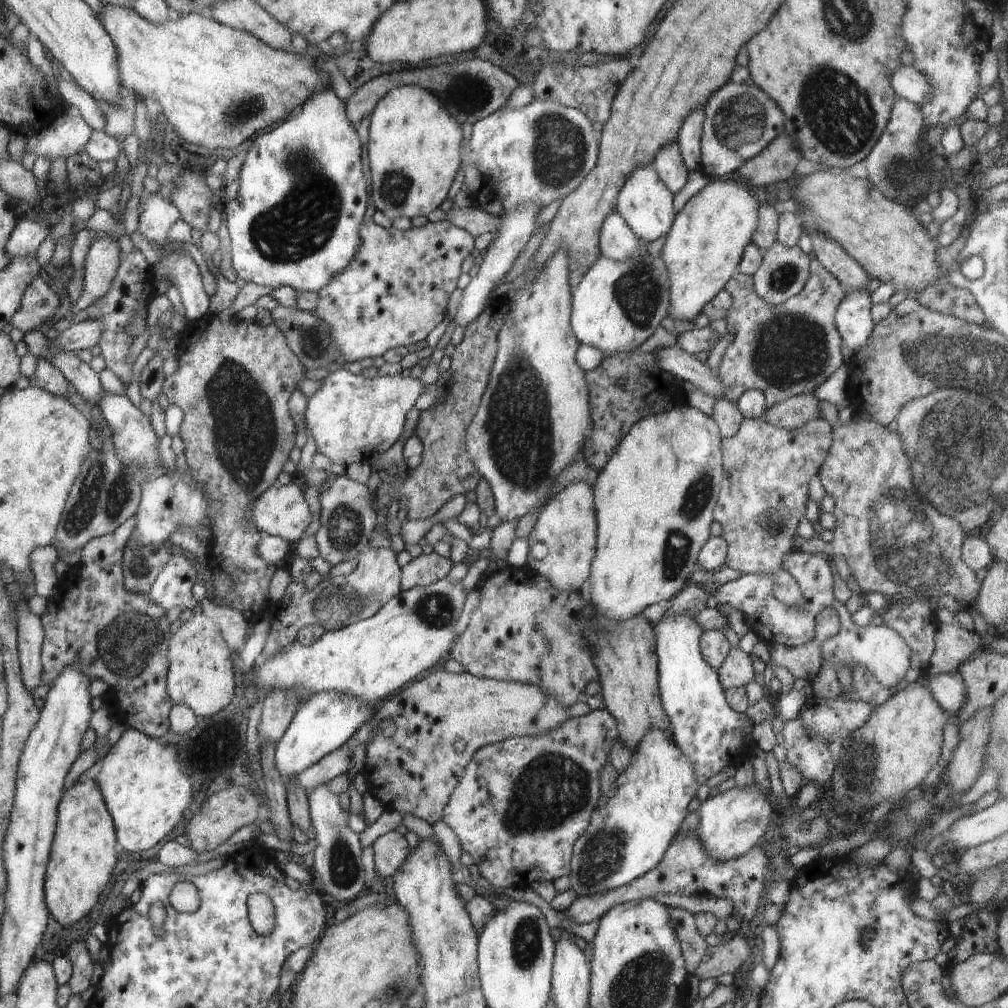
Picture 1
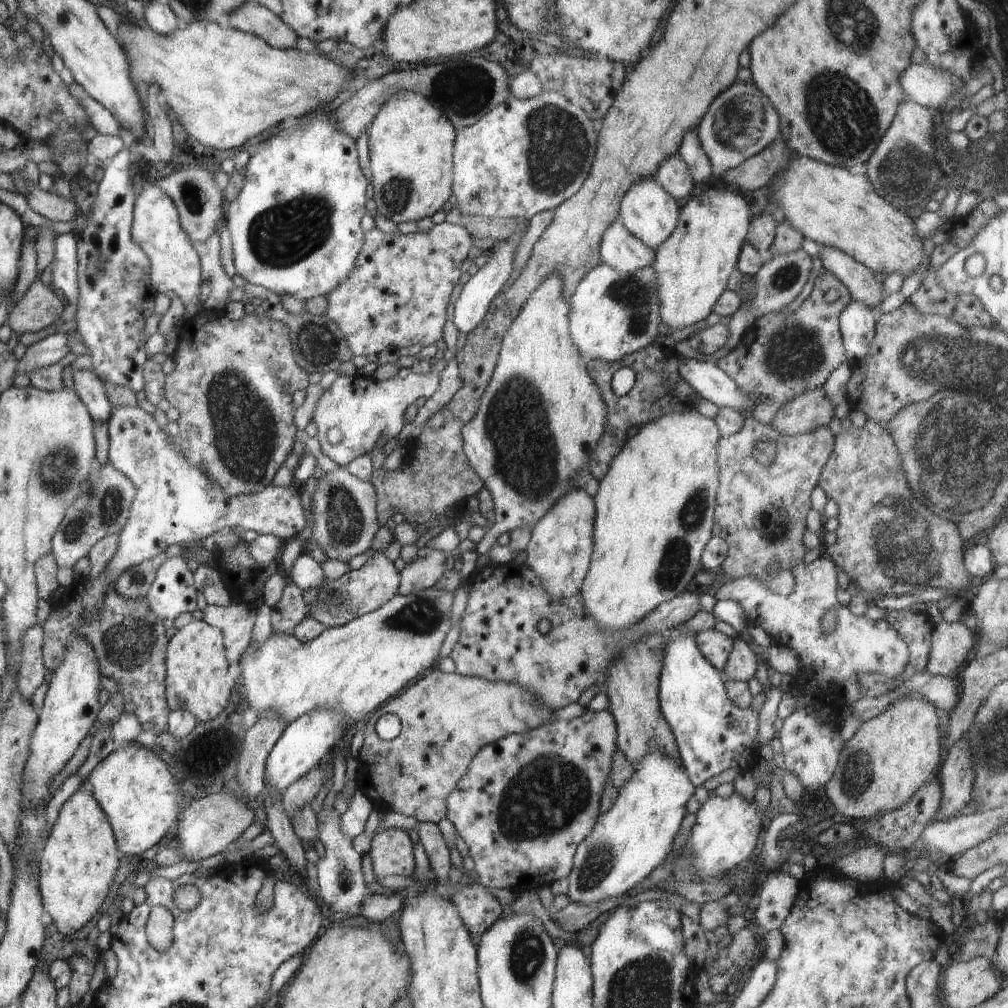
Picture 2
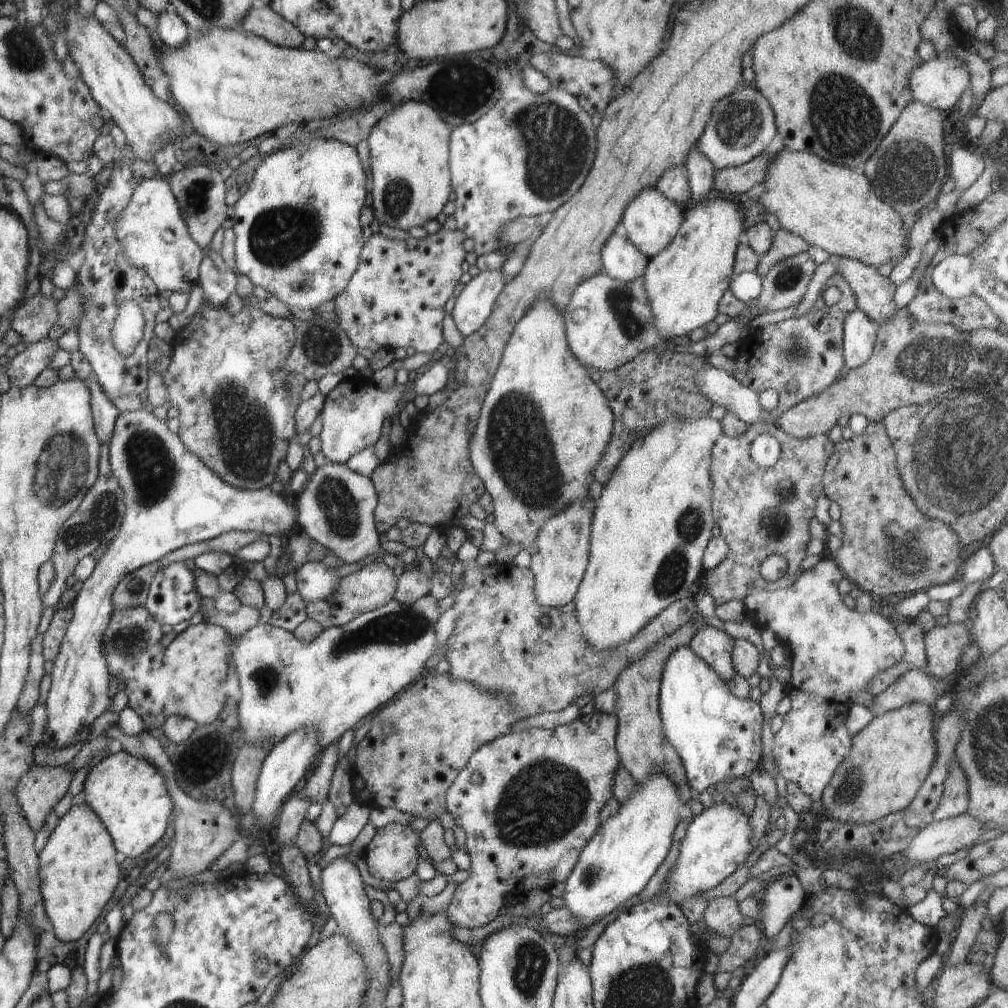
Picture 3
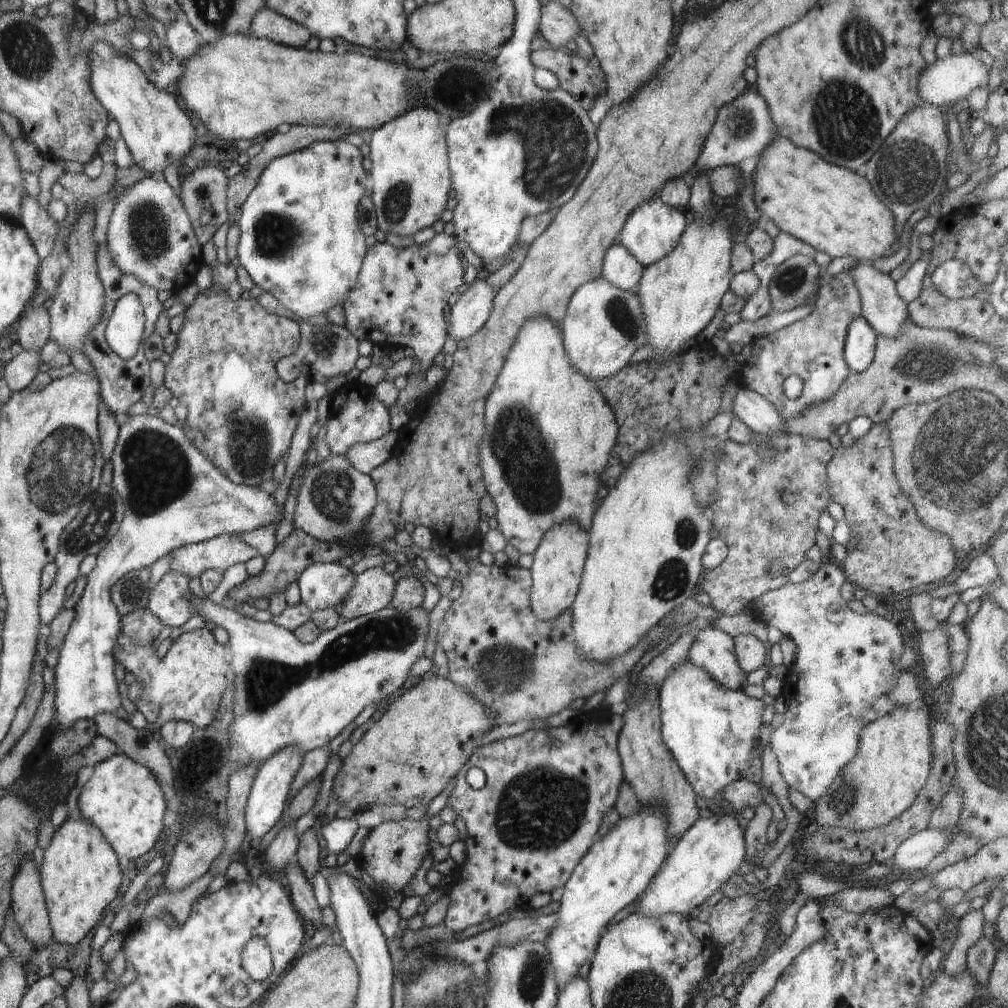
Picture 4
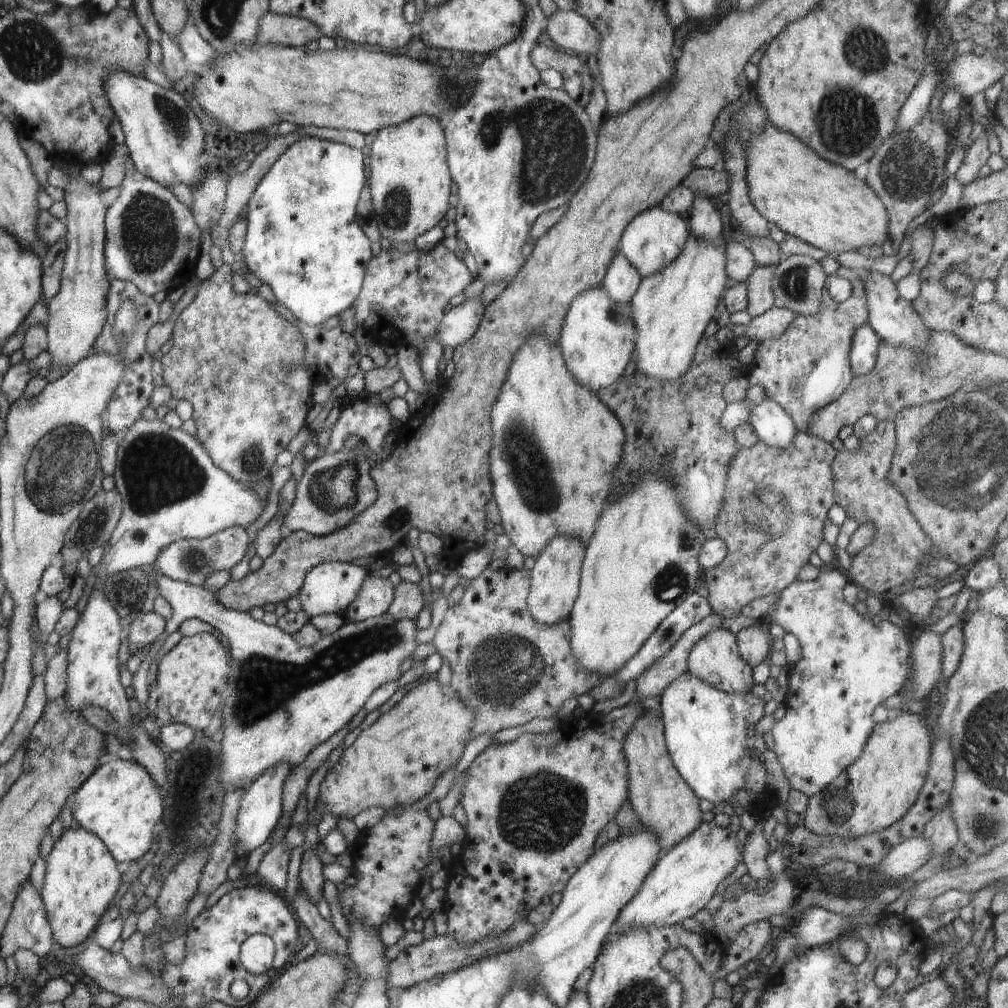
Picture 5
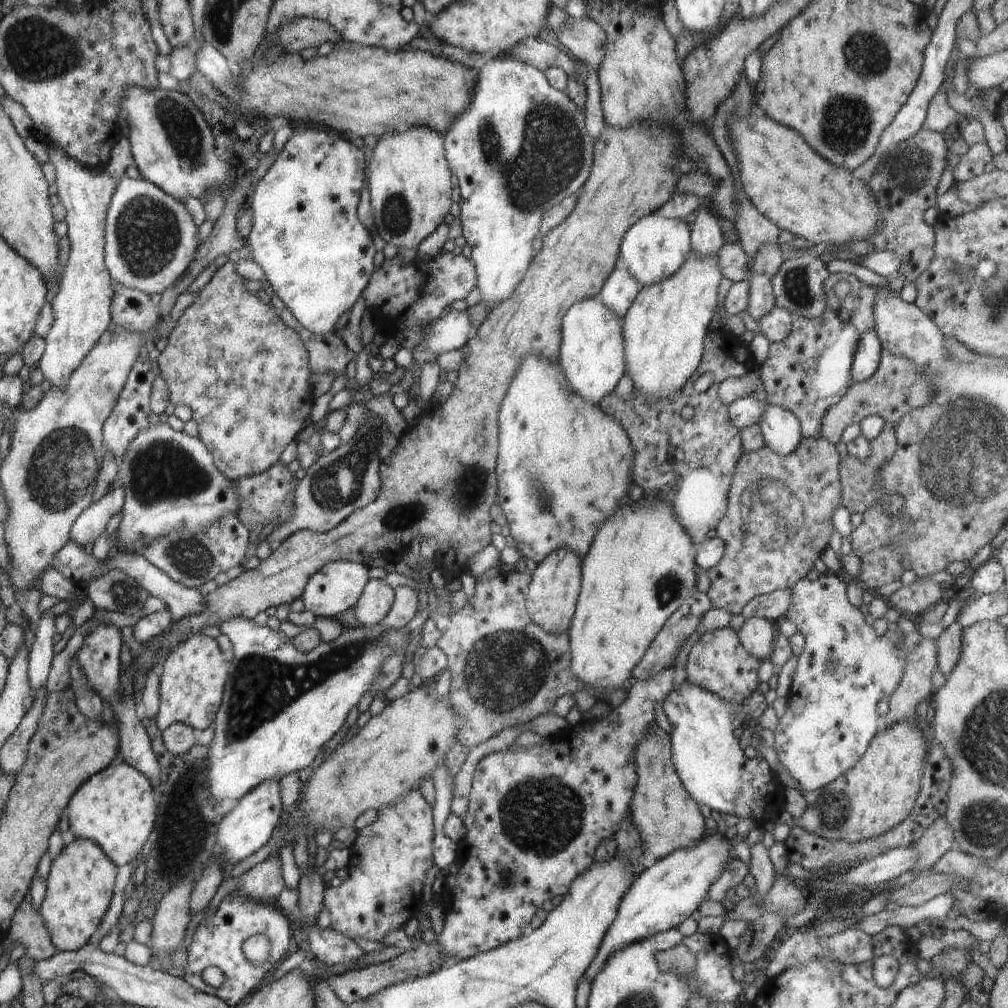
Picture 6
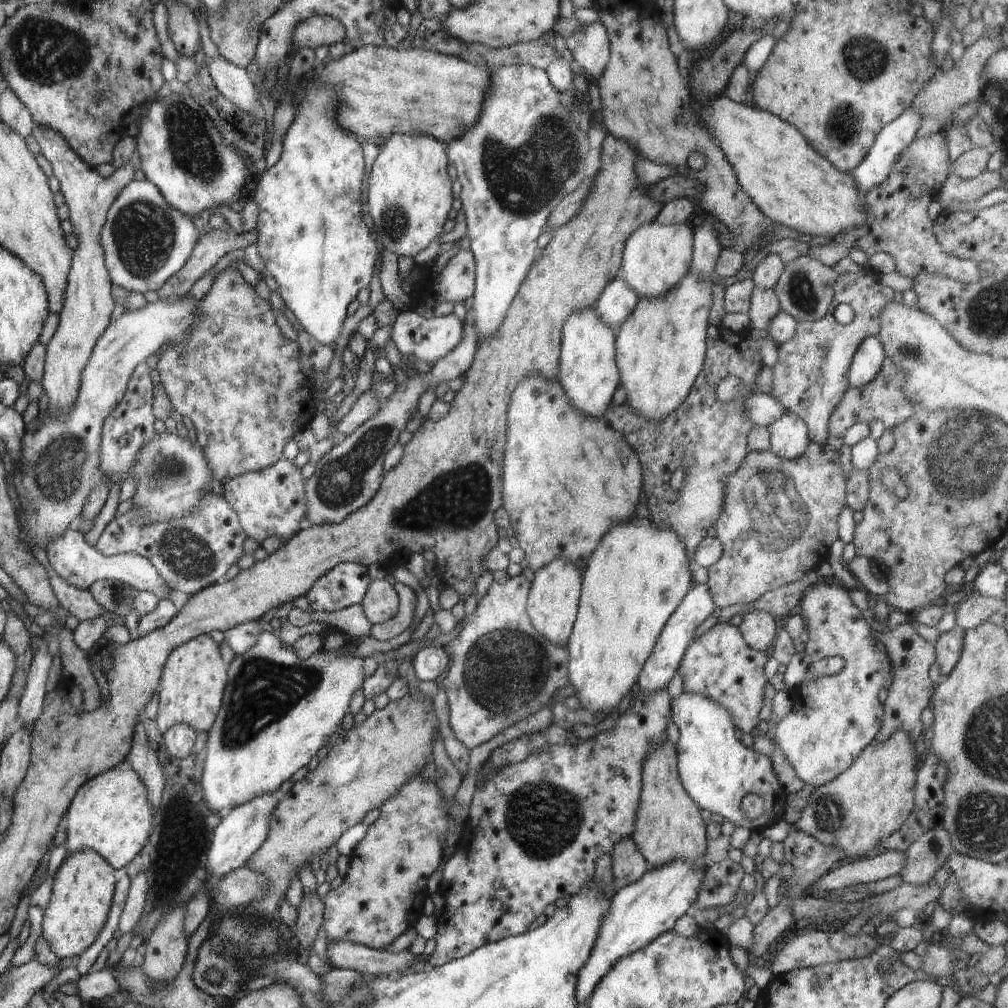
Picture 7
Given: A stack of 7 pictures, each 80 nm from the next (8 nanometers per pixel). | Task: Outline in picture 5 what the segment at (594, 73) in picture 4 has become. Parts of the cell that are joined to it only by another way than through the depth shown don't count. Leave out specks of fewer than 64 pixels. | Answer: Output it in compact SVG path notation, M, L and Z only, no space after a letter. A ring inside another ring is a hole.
M537 43L531 52L532 64L540 71L557 70L564 78L565 91L582 107L590 102L596 79L590 74L587 63L581 62L578 55L560 48L547 47Z

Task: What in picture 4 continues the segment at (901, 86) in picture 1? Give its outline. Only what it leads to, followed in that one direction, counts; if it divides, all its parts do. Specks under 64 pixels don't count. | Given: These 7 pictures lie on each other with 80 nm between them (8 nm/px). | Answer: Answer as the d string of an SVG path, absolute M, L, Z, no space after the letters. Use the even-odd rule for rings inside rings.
M965 53L962 55L951 54L944 58L937 59L919 74L917 82L917 93L924 102L942 110L946 106L951 106L958 100L968 98L973 88L981 84L988 84L989 69L980 61L976 54Z

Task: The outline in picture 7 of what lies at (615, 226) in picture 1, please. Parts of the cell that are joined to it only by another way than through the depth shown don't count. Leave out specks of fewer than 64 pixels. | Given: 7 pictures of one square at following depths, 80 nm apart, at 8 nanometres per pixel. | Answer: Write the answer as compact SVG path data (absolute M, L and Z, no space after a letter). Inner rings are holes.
M618 274L605 286L594 308L614 331L618 331L623 320L634 310L638 299L633 288Z

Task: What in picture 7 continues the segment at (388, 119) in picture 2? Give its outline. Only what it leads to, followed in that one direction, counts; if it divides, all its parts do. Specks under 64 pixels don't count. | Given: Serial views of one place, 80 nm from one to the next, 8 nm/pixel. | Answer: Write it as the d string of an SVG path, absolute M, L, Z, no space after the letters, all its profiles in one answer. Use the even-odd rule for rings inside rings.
M394 134L379 148L369 177L366 218L380 246L414 258L442 232L454 204L446 144L432 135Z

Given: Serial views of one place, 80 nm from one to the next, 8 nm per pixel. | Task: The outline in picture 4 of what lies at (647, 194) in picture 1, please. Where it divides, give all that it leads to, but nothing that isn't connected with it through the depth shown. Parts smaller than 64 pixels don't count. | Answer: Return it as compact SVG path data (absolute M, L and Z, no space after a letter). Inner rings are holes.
M656 194L641 202L630 212L615 242L625 246L644 268L666 256L675 247L685 228L686 218L680 213L680 210L662 202L662 199Z

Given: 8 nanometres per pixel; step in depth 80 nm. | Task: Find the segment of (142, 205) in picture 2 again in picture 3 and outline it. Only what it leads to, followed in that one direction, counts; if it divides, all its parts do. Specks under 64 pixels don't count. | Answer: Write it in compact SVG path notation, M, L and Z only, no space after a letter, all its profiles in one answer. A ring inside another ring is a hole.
M155 177L138 181L130 202L122 210L122 214L119 214L115 226L115 235L120 239L129 261L148 273L159 293L168 290L168 292L188 294L198 284L198 266L200 266L204 256L188 232L188 227L180 214L176 197L170 190L168 181Z

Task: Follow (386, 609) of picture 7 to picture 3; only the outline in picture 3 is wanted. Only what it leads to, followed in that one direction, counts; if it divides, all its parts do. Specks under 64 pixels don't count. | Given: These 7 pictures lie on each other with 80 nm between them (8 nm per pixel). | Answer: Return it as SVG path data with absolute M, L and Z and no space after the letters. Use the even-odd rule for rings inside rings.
M372 561L360 570L342 577L335 591L326 600L331 606L328 624L337 627L356 618L357 615L376 610L388 604L390 600L395 598L396 587L396 574L384 561Z

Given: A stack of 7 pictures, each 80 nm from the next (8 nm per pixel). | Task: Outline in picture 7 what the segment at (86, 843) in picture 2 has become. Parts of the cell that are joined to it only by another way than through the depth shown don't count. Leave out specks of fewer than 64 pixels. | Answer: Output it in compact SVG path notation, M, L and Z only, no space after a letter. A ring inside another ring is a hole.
M95 850L68 855L54 874L50 901L43 910L41 934L64 963L79 957L100 934L114 896L114 867Z

